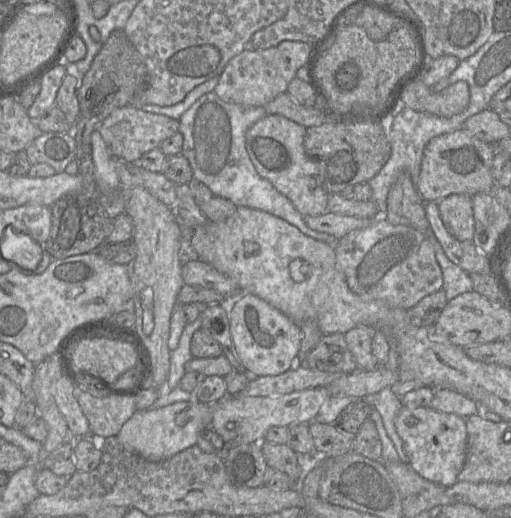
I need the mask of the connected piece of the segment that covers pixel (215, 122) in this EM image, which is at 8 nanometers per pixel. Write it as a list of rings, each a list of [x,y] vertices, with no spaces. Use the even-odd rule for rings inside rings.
[[[214,91],[201,96],[182,114],[178,128],[178,132],[183,135],[181,154],[189,161],[193,181],[203,183],[213,193],[230,200],[237,207],[249,207],[268,212],[297,227],[303,234],[334,246],[336,241],[334,236],[308,227],[304,216],[294,207],[292,202],[256,171],[246,149],[246,132],[254,123],[266,115],[267,112],[263,106],[251,107],[230,103],[222,100]]]

